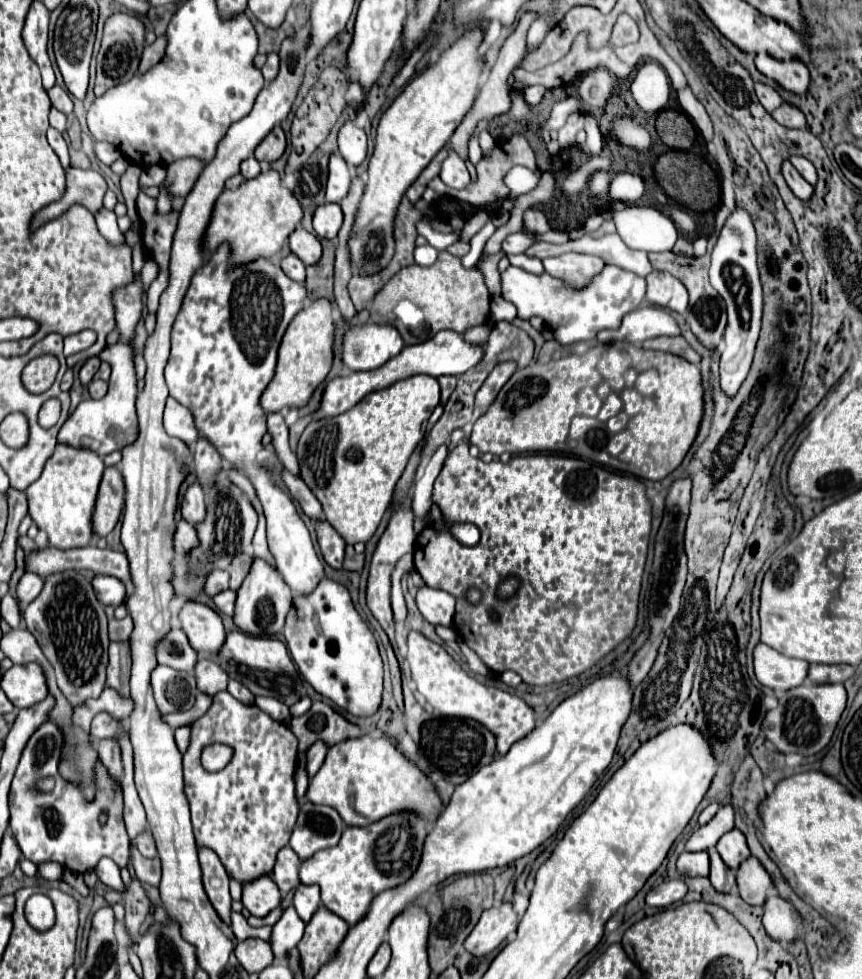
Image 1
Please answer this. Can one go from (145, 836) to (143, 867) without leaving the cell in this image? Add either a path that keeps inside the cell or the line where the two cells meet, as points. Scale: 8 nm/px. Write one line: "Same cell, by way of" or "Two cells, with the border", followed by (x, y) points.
Two cells, with the border (133, 840), (133, 842), (135, 842), (136, 844), (136, 847), (138, 848), (138, 851), (144, 857), (155, 859), (157, 856)

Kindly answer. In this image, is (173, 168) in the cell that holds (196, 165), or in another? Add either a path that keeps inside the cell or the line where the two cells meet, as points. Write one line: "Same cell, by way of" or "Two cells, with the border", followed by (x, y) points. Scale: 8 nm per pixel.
Same cell, by way of (185, 166)

